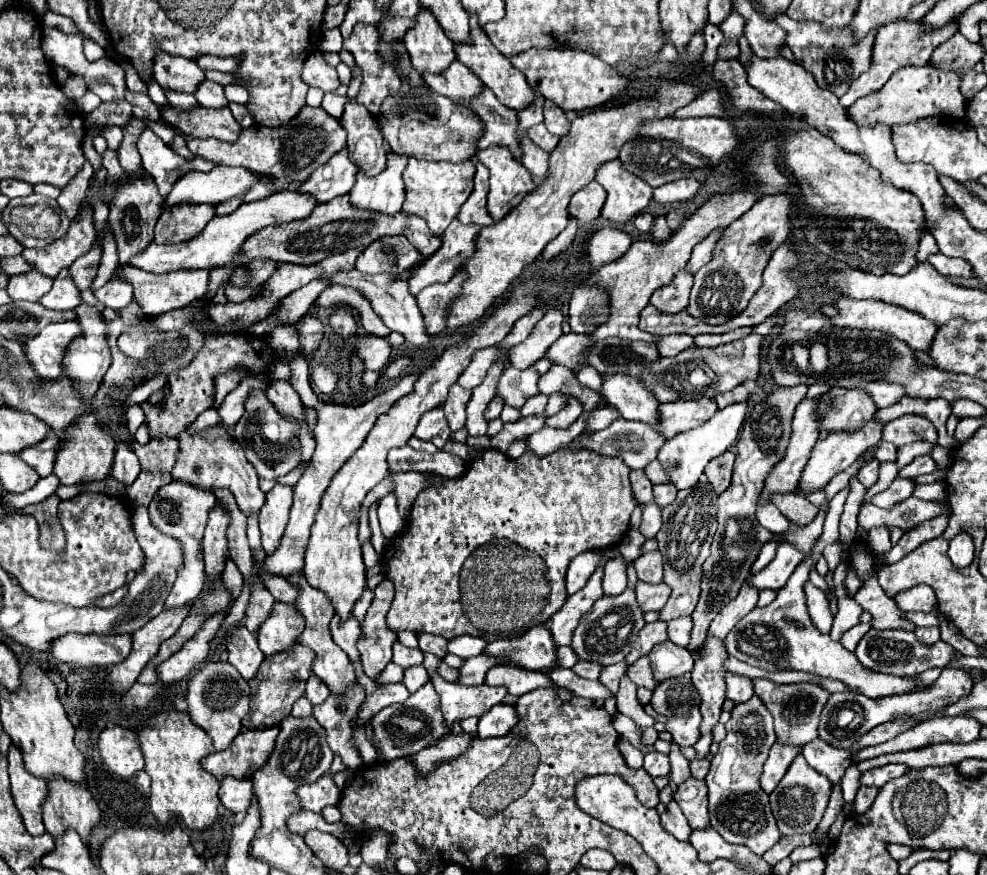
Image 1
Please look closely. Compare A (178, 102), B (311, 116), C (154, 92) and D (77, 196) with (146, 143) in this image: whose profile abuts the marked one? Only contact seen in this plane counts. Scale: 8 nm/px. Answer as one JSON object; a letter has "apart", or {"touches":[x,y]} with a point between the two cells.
{"A":"apart","B":{"touches":[206,159]},"C":"apart","D":"apart"}

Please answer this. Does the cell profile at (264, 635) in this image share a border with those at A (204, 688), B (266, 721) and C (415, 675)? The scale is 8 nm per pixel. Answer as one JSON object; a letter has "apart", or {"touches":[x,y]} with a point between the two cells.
{"A":"apart","B":{"touches":[282,651]},"C":"apart"}

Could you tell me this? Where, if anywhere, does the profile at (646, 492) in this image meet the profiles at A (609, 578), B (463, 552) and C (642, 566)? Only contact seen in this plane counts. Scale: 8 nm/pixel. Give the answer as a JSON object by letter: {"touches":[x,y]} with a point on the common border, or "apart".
{"A":"apart","B":{"touches":[631,487]},"C":"apart"}

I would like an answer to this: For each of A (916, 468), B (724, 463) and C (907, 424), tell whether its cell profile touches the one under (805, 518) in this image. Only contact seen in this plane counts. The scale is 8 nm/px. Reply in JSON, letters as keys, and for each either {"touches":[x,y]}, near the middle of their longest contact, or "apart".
{"A":"apart","B":"apart","C":"apart"}

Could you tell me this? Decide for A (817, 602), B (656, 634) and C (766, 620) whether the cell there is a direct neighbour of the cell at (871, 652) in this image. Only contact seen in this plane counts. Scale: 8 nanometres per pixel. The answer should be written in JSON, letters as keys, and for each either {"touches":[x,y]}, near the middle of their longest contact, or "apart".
{"A":"apart","B":"apart","C":{"touches":[891,674]}}

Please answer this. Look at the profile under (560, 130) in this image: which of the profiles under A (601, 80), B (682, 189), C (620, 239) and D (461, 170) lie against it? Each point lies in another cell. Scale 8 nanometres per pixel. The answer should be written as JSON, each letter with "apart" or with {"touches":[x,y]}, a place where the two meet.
{"A":{"touches":[557,105]},"B":"apart","C":"apart","D":"apart"}

